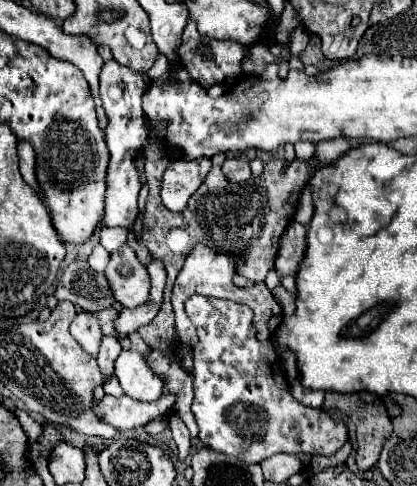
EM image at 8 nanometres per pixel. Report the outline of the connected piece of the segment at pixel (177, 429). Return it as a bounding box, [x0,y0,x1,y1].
[169,414,191,462]

